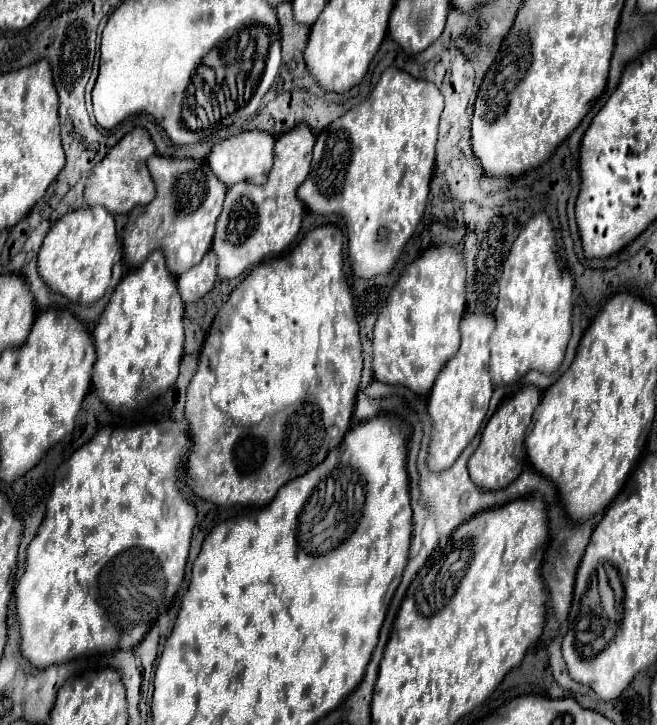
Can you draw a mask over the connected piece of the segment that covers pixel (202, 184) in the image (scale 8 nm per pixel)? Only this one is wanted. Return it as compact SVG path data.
M150 156L148 170L156 184L156 198L146 206L136 206L124 226L124 262L138 268L148 254L162 250L166 268L178 276L202 260L212 246L216 220L222 212L226 186L214 176L206 160L178 160L168 156Z

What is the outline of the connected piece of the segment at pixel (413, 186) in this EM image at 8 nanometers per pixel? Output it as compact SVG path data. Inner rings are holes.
M386 68L364 102L318 134L312 168L298 198L314 214L338 214L346 220L354 276L388 274L414 234L428 202L442 108L444 96L432 82Z

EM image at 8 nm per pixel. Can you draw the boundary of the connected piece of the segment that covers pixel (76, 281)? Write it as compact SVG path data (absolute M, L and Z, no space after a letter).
M80 208L52 224L38 252L38 274L46 286L72 302L92 306L110 286L114 258L120 252L114 216L106 208Z

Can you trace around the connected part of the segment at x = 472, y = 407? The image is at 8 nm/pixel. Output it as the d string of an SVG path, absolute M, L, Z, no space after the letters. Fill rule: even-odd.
M466 314L460 322L462 344L456 356L440 370L428 400L428 414L432 420L432 436L428 448L428 468L432 472L448 470L460 452L470 444L470 440L478 434L484 416L488 412L488 402L494 392L490 372L488 372L488 358L490 348L488 340L494 332L494 318L492 316L478 316Z

